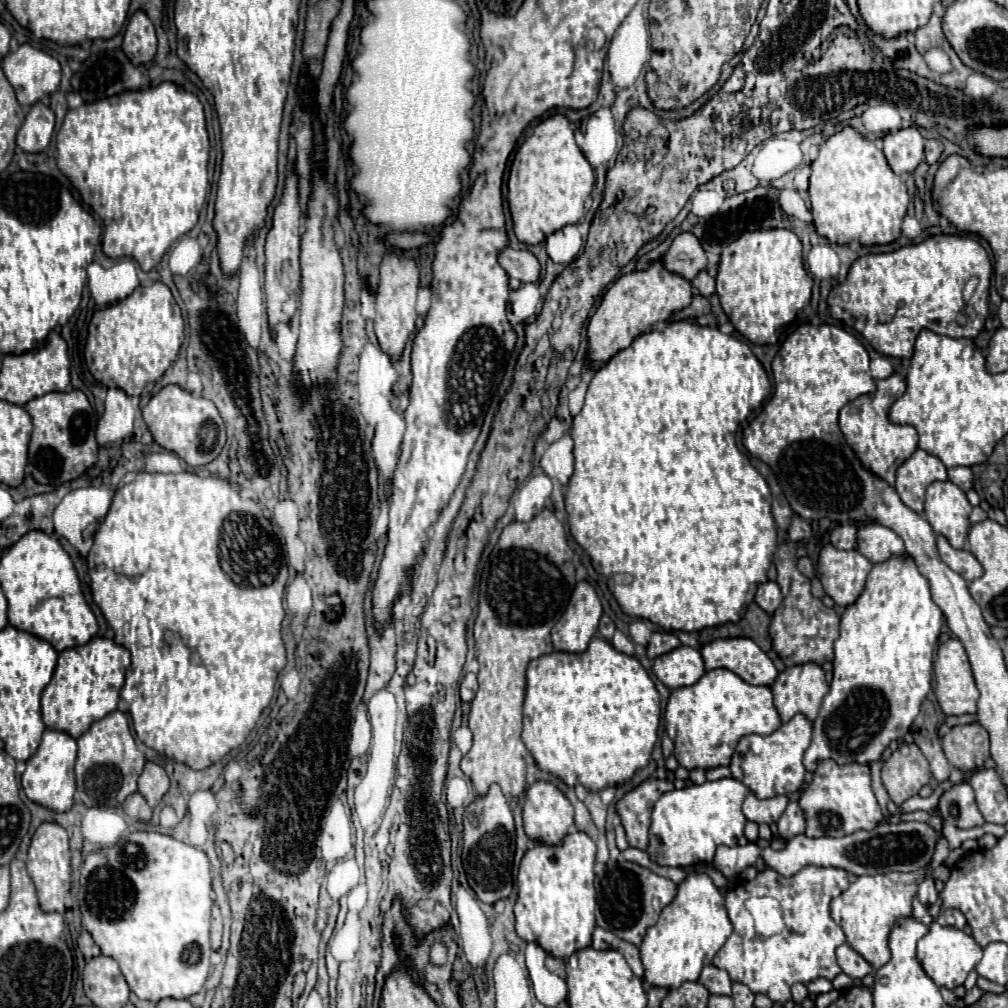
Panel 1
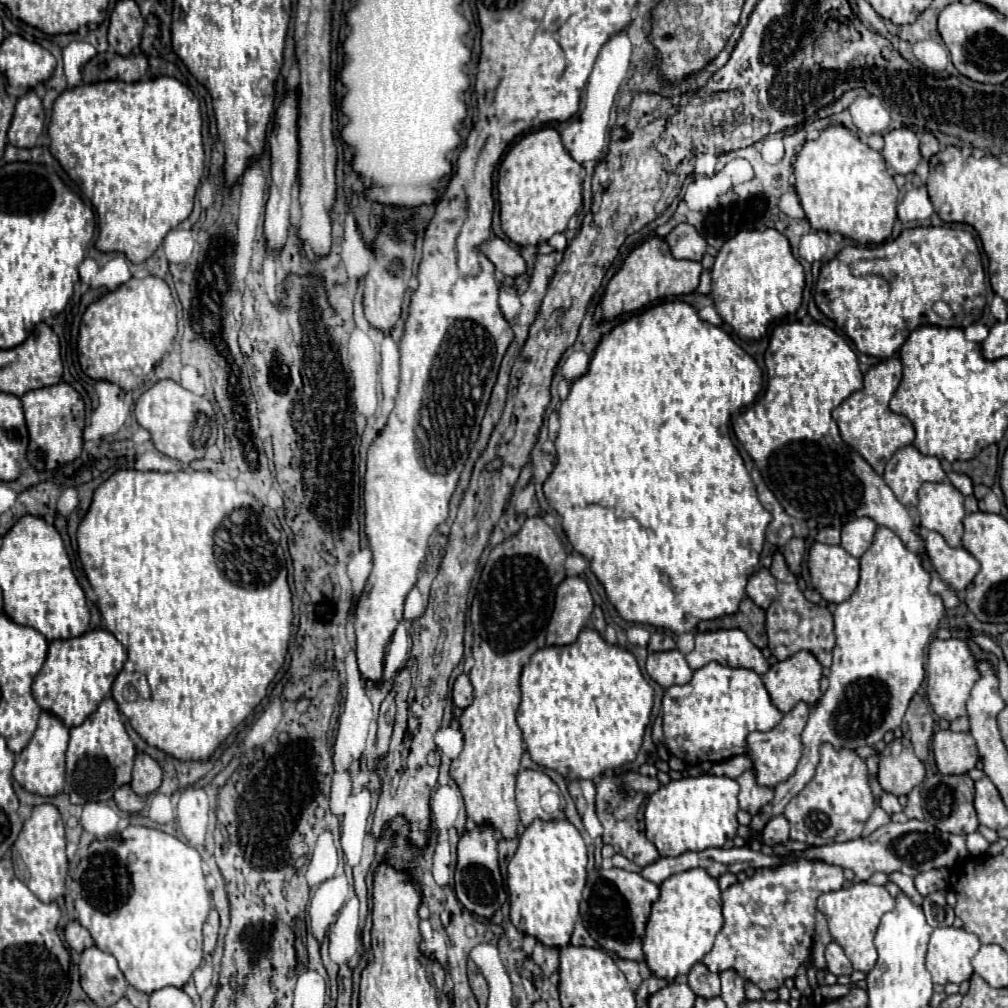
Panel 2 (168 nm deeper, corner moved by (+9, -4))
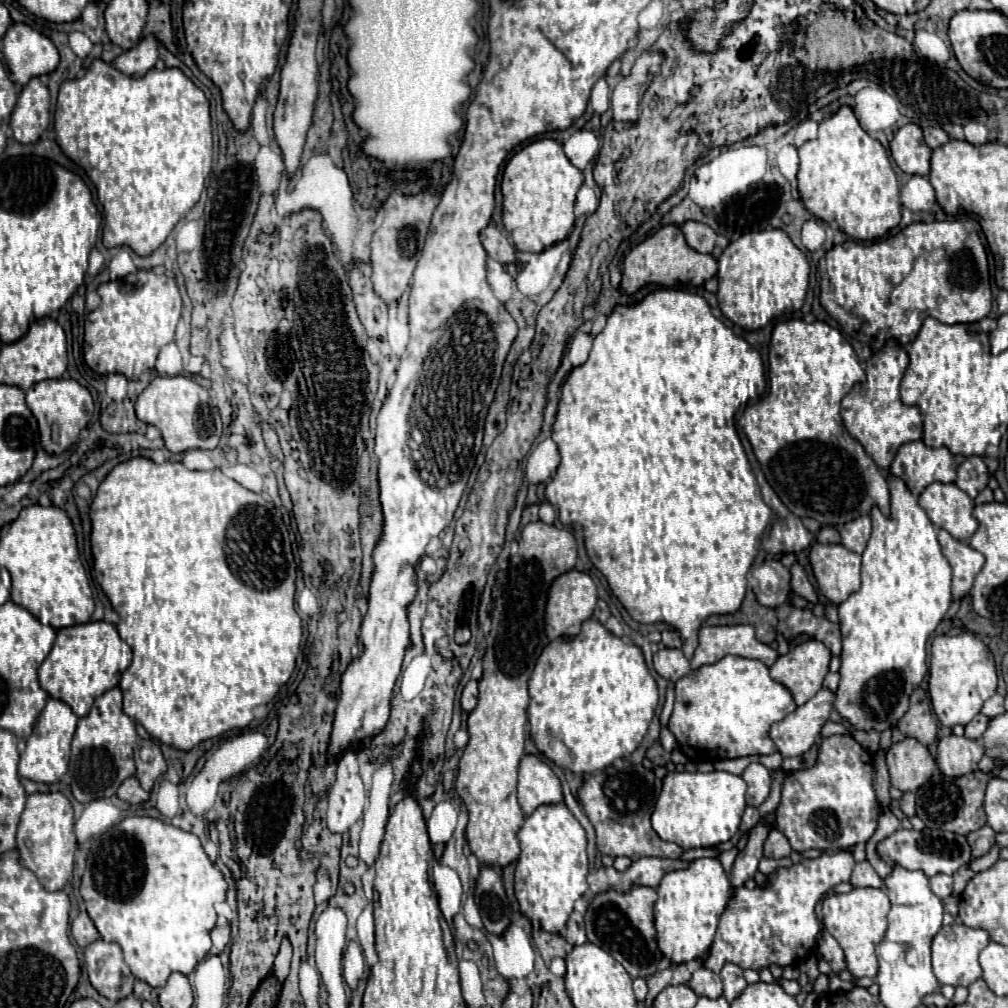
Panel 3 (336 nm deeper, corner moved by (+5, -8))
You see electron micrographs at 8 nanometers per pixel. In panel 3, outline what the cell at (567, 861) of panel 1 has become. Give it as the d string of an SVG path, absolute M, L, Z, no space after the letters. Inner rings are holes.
M541 804L533 814L525 816L517 832L521 856L515 866L515 896L521 912L529 920L537 920L547 932L563 932L575 900L587 892L587 838L581 824L561 804Z

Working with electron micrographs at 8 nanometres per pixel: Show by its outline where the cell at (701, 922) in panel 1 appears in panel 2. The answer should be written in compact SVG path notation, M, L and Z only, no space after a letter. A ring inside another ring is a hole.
M703 868L669 876L659 888L661 896L653 904L653 912L647 922L643 952L649 970L655 976L673 982L677 976L685 976L713 948L713 940L723 928L721 890L717 880L707 876Z

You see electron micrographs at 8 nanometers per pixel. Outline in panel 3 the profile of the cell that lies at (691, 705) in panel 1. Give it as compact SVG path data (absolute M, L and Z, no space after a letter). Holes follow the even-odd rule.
M725 656L675 682L675 706L669 730L675 734L681 752L691 762L765 756L777 752L769 738L771 724L783 720L795 708L797 704L789 688L775 682L763 662L741 656Z

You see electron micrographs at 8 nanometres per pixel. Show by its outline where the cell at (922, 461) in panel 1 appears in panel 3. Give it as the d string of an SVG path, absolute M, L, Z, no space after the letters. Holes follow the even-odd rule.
M923 440L903 444L889 468L893 476L907 482L909 490L919 496L931 482L955 482L955 456L945 448L929 448Z

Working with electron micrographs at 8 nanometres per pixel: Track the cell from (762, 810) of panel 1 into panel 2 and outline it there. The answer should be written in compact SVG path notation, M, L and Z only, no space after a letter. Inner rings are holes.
M745 770L737 778L737 782L741 786L739 808L749 812L751 816L759 814L761 808L773 800L773 790L771 788L759 788L759 784L755 784L755 774L751 770Z

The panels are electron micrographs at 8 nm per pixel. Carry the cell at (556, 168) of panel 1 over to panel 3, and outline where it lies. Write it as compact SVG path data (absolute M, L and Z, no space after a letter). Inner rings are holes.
M551 138L527 144L507 162L501 180L503 226L519 252L543 252L569 236L575 222L575 196L581 184L583 172L567 160L561 144Z

